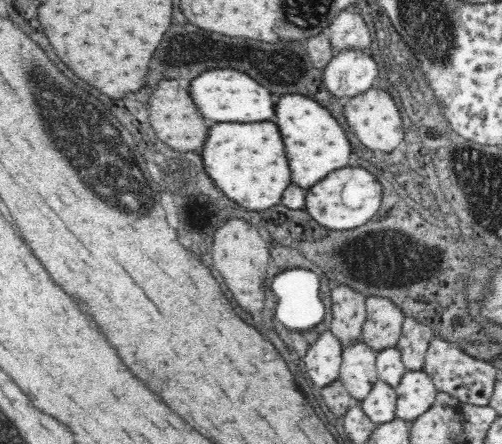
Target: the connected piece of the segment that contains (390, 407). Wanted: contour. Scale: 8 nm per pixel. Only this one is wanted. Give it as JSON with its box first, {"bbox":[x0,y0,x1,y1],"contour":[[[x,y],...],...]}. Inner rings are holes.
{"bbox":[360,379,397,426],"contour":[[[378,379],[369,396],[360,403],[360,409],[374,426],[396,420],[397,395],[384,381]]]}

